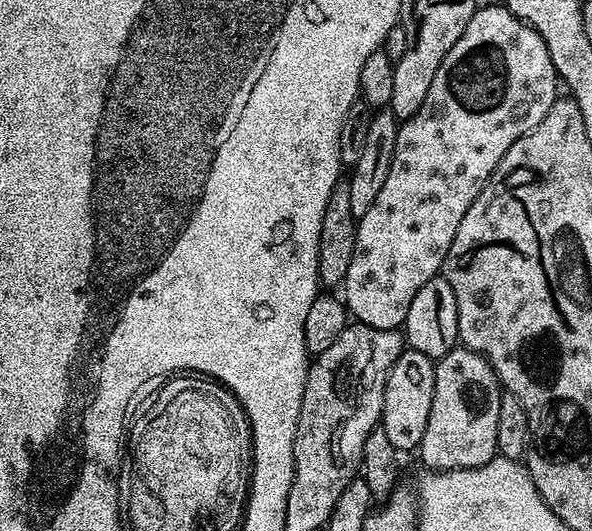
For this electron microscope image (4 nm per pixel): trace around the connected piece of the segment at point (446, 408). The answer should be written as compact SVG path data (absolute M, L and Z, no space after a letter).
M457 346L435 361L434 402L430 422L418 456L424 459L424 468L438 472L486 466L498 454L498 418L502 385L496 371L482 354Z

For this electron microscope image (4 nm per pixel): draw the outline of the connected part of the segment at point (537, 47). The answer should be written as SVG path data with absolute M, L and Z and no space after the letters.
M493 2L485 8L477 7L470 18L470 26L466 26L462 38L458 38L458 42L450 46L450 54L442 58L442 66L438 66L438 74L434 74L434 82L430 82L426 102L418 106L418 114L401 123L398 142L394 142L394 158L390 162L390 174L386 174L386 182L382 182L382 190L378 198L374 198L374 206L370 206L370 210L366 210L366 214L359 217L354 242L354 258L350 262L350 270L346 270L346 278L342 285L344 306L353 321L374 326L374 330L403 329L406 313L410 310L410 302L414 302L414 294L418 294L418 290L422 290L426 282L441 275L444 259L450 250L450 242L454 242L454 234L458 234L458 225L461 224L462 218L466 218L466 210L474 206L478 194L482 194L486 182L494 174L498 162L502 162L506 150L510 150L510 146L514 146L518 138L534 130L534 126L538 126L542 118L546 118L550 106L554 106L554 102L558 99L556 88L558 89L558 77L554 70L554 62L550 60L550 50L546 50L546 42L542 42L538 33L525 20L518 19L512 11L504 7L503 3Z

